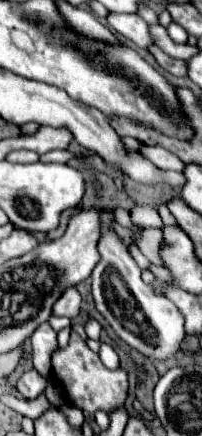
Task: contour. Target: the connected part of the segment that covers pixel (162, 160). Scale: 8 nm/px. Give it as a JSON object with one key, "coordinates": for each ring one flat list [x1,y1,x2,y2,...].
{"coordinates":[[143,145,139,149,141,155,145,155,151,163,155,163,161,169,175,169,175,171,183,171,183,161,179,157,175,157,171,151,155,145,155,147,147,147]]}

